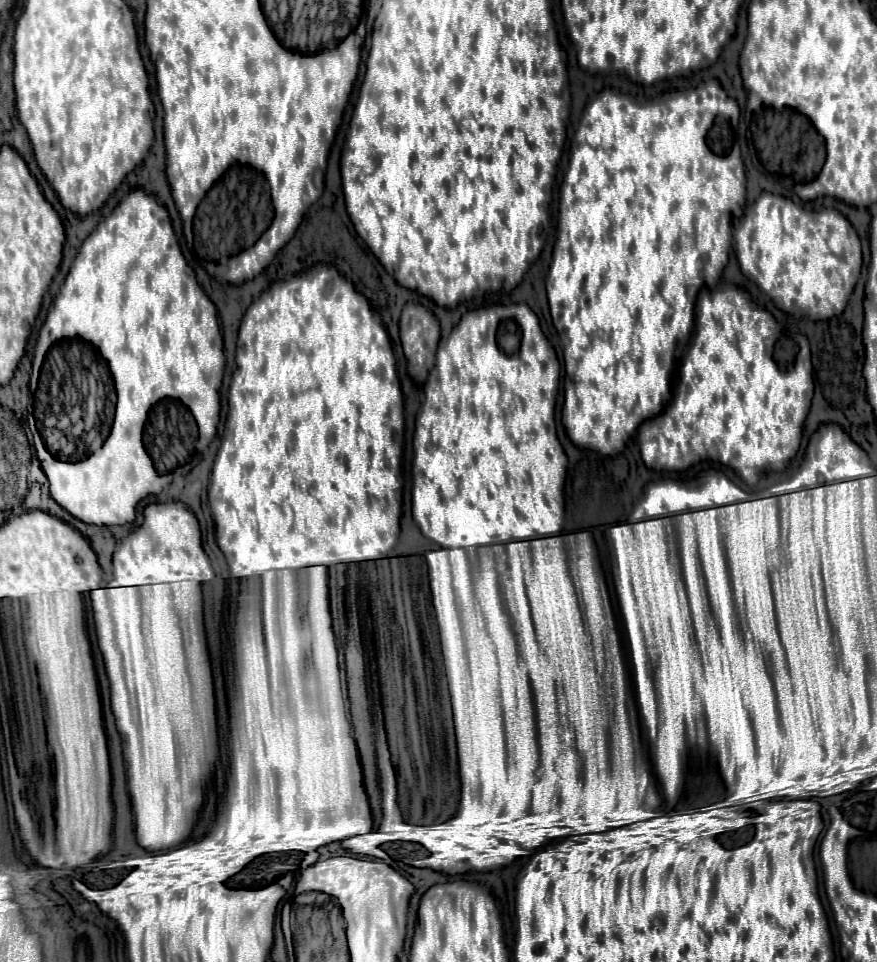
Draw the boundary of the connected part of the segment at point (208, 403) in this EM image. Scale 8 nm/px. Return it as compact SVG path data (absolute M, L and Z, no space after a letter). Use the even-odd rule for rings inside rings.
M143 187L131 189L81 245L71 271L49 309L35 347L27 422L33 434L36 455L51 483L51 497L83 523L123 525L135 521L137 503L147 495L157 495L171 481L169 475L157 473L149 455L159 453L161 463L171 473L181 467L181 453L187 455L187 451L191 451L193 459L195 450L204 453L215 437L221 411L219 389L223 367L223 335L217 309L205 295L195 271L179 249L167 207L163 207L155 195L145 193ZM63 337L81 337L99 349L109 363L117 395L109 437L77 465L57 461L45 451L33 417L33 395L43 361L55 341ZM165 397L185 403L179 407L179 429L191 433L189 449L181 447L183 443L177 441L173 447L167 447L167 441L161 441L161 435L151 433L149 429L143 433L149 409Z

